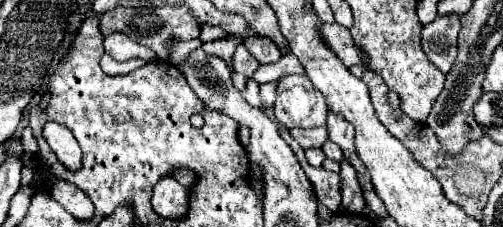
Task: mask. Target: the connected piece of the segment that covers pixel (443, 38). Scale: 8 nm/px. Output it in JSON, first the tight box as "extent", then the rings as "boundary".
{"extent":[421,16,459,72],"boundary":[[[437,16],[433,22],[423,26],[421,40],[427,58],[441,70],[449,72],[457,56],[457,34],[459,34],[459,16]]]}

